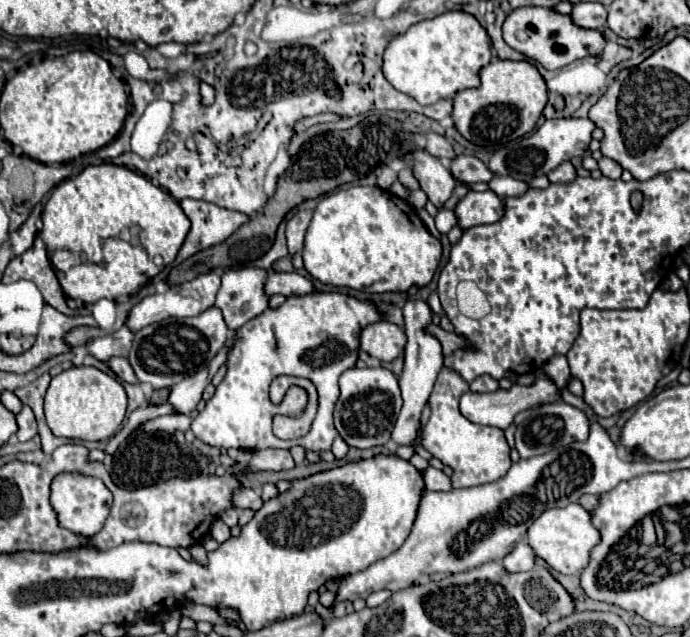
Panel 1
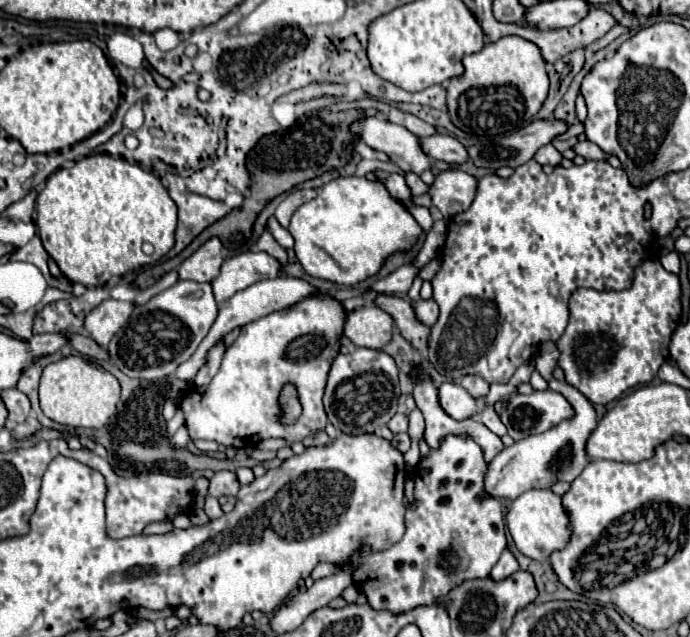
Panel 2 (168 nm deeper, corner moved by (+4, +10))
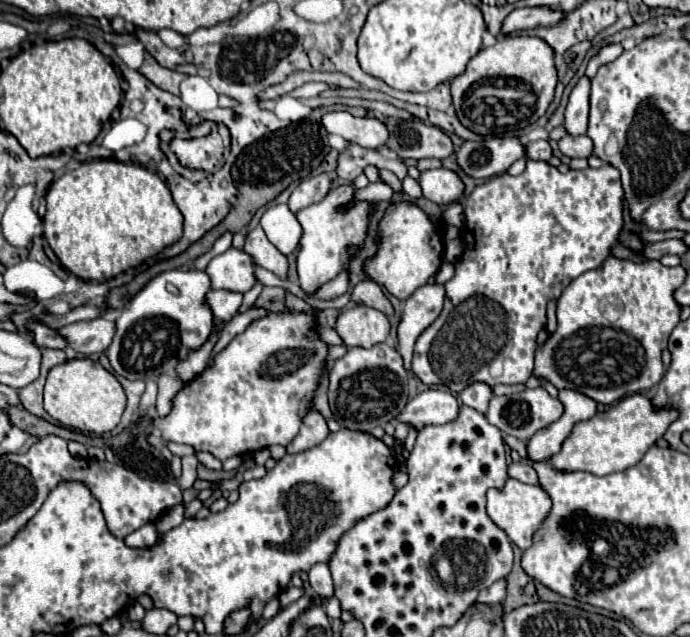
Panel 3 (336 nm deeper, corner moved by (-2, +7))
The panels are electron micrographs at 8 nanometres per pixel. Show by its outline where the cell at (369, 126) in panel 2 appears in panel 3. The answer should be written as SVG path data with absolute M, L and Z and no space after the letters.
M332 111L322 117L322 125L328 133L340 135L360 147L380 149L388 143L390 131L376 117L354 117L348 111Z

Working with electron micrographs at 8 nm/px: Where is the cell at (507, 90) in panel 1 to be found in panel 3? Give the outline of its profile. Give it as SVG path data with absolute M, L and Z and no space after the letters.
M502 37L492 47L474 55L466 73L458 75L452 83L452 99L460 123L486 137L502 137L504 133L520 131L536 123L554 99L556 67L554 51L538 37Z

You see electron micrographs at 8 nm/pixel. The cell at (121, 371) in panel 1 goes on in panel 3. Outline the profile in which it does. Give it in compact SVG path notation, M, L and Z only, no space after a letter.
M40 321L36 323L28 323L28 329L34 331L34 341L38 347L42 349L66 349L68 341L58 333L58 329L52 329Z

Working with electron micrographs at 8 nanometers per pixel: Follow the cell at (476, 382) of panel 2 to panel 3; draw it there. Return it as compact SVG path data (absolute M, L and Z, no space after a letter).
M486 383L468 385L468 387L460 393L462 405L468 405L468 407L480 411L480 413L486 413L490 399L492 399L492 389L490 389L490 385L486 385Z

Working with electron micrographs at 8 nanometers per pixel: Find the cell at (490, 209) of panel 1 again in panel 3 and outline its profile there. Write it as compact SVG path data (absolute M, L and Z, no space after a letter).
M430 169L420 173L420 187L426 199L444 205L460 203L464 199L464 181L450 169Z

